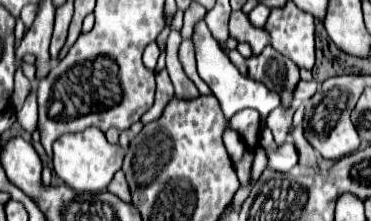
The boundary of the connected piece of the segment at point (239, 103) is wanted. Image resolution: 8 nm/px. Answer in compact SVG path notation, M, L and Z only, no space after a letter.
M199 20L199 22L195 24L195 28L193 28L193 46L195 46L195 58L197 58L199 76L209 84L209 88L211 88L213 94L215 94L215 98L219 100L225 120L233 118L233 114L237 114L237 112L243 110L243 108L255 108L261 117L261 129L264 129L267 114L281 104L279 94L271 94L271 90L267 90L261 82L255 82L255 80L251 80L251 78L241 76L239 70L237 70L237 68L231 64L231 60L227 58L227 54L219 48L217 40L211 36L211 32L209 32L205 20Z

